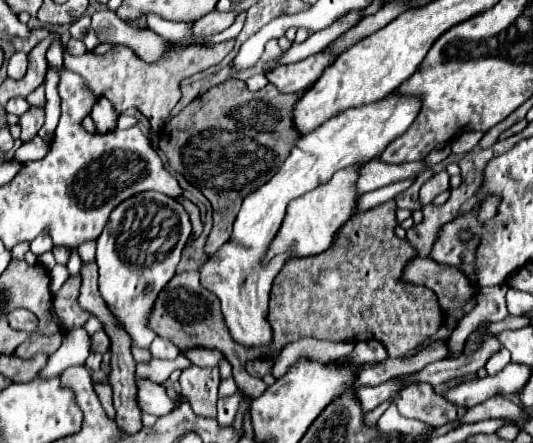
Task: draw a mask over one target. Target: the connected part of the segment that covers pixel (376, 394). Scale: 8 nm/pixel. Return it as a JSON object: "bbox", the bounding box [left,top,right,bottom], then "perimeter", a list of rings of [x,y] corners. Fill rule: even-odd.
{"bbox":[354,378,402,412],"perimeter":[[[394,378],[394,380],[388,380],[388,382],[380,384],[380,386],[362,386],[362,384],[360,384],[360,386],[354,390],[354,396],[356,396],[356,400],[360,402],[362,412],[370,412],[370,410],[374,410],[378,404],[386,402],[392,392],[398,392],[398,390],[400,390],[400,382],[402,382],[402,380]]]}

